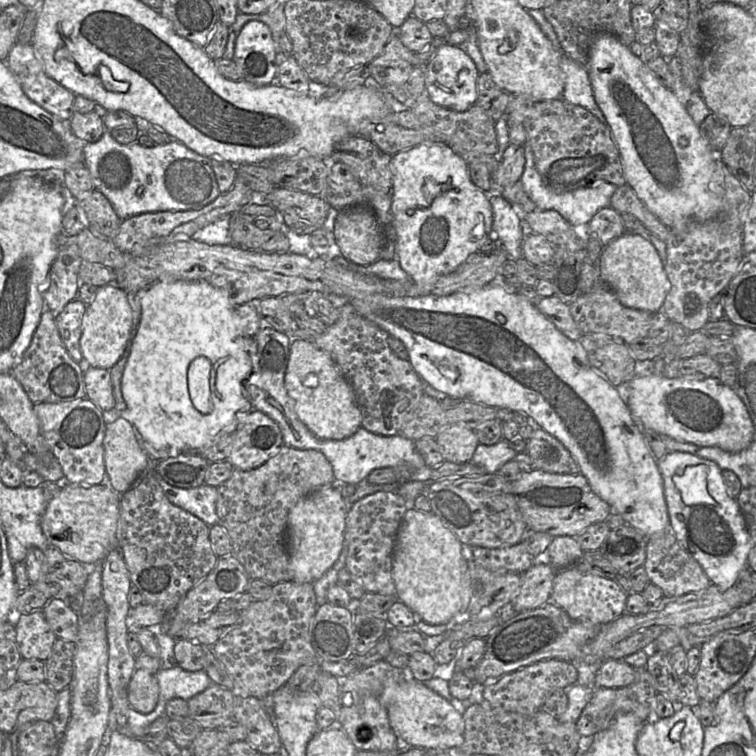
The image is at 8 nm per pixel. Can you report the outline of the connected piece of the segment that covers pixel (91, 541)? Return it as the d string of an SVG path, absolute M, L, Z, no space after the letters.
M107 482L95 485L62 483L57 495L49 500L41 517L40 525L50 546L56 547L67 556L93 566L101 562L108 552L117 546L117 527L120 517L120 494Z

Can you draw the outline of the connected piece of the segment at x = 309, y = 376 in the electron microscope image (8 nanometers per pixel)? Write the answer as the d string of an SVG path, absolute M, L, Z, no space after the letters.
M293 339L284 385L298 418L321 440L342 440L353 435L362 423L355 394L332 357L313 343Z

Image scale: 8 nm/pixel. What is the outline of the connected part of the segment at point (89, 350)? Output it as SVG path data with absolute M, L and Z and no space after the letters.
M115 284L97 289L93 302L86 307L82 323L80 347L83 358L94 368L111 370L123 356L133 325L132 308L128 293Z

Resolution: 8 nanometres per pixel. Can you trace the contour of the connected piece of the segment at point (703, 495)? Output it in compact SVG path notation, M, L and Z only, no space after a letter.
M668 451L657 461L664 482L670 526L677 540L700 564L712 585L717 586L721 591L731 588L741 571L747 567L751 538L736 499L727 491L723 470L711 460L681 451Z

